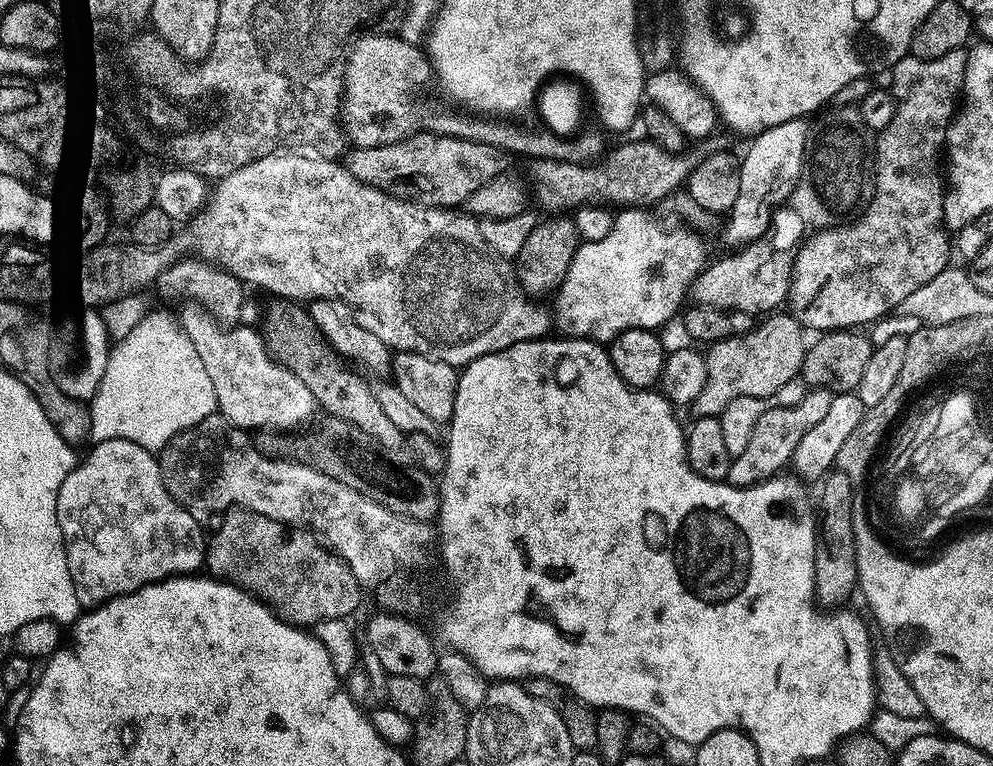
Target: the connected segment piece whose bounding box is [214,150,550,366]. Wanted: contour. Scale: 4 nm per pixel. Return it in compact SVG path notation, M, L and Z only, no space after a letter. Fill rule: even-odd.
M281 150L278 152L271 152L268 156L258 158L254 162L250 162L247 166L247 171L243 175L237 174L231 179L224 178L215 185L216 191L216 204L220 204L220 244L224 244L224 252L228 252L228 260L220 260L217 262L216 267L223 268L228 264L228 267L224 270L231 276L235 276L237 280L243 282L245 285L251 286L253 284L256 288L265 288L268 292L273 292L271 295L276 298L283 298L286 300L295 300L297 302L311 302L314 300L337 300L341 305L347 306L354 313L354 319L357 324L365 327L366 330L370 330L370 334L375 334L376 337L382 338L384 345L390 350L396 352L417 352L423 356L429 356L435 360L441 360L447 364L453 366L463 366L474 362L478 358L482 358L486 354L491 352L501 352L506 350L510 346L514 346L518 342L523 340L539 340L547 337L550 332L550 312L547 307L539 308L535 299L525 296L524 291L520 288L520 283L516 280L516 274L513 265L509 261L504 260L500 256L496 255L486 246L486 242L482 238L482 230L480 229L480 220L475 216L469 216L467 212L463 210L453 210L450 208L441 208L439 206L429 206L426 204L418 204L414 200L401 200L398 196L391 196L386 194L382 190L378 190L374 186L366 186L362 182L358 182L358 178L354 178L354 174L350 174L347 167L343 163L340 164L336 160L327 160L324 156L304 156L303 151L300 150ZM232 212L236 212L236 216L240 216L240 224L224 224L224 220L232 220Z

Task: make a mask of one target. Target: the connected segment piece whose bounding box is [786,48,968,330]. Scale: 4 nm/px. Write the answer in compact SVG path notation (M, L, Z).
M959 48L958 50L950 50L950 54L942 54L942 58L934 58L933 60L923 60L909 54L902 57L897 64L891 65L892 84L890 83L890 91L893 98L896 99L896 109L894 110L894 116L890 118L890 124L882 129L874 140L874 191L871 199L863 211L860 212L862 213L861 216L853 224L848 225L847 228L828 228L832 226L826 226L821 230L813 231L796 251L796 261L792 267L792 281L790 282L786 308L791 316L805 329L856 330L861 327L859 324L871 325L881 317L895 313L900 304L906 302L906 297L914 294L914 290L926 286L926 282L930 282L930 278L935 278L936 275L942 274L942 270L949 267L950 236L943 225L946 176L942 171L942 153L946 148L948 125L952 123L952 117L958 108L958 97L964 87L964 71L966 70L967 57L967 51L964 48Z

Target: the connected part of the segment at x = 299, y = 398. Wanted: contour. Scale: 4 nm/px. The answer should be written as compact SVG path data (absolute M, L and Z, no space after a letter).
M195 310L188 317L182 320L182 328L190 341L190 348L196 351L196 356L200 359L199 367L206 374L210 374L210 379L214 384L214 392L217 395L217 409L219 415L225 416L232 424L237 424L239 428L253 430L252 428L280 428L276 430L296 430L318 412L318 405L314 394L310 394L310 389L304 385L302 378L298 378L295 372L288 368L281 368L272 359L272 353L264 337L259 331L245 326L224 326L221 332L216 332L216 340L204 340L204 324L207 315L203 311Z

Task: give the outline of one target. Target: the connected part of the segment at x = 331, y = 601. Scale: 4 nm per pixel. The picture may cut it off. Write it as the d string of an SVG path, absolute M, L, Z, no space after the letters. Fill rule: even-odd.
M229 508L221 520L224 521L217 526L213 536L211 533L206 544L207 571L212 571L209 573L217 580L249 592L255 600L262 601L279 620L297 626L315 626L318 622L351 617L351 612L359 606L362 585L357 582L356 575L311 531L283 524L248 508Z

